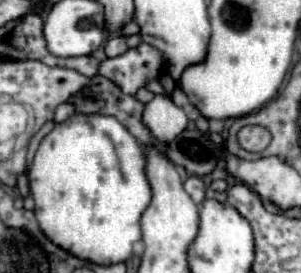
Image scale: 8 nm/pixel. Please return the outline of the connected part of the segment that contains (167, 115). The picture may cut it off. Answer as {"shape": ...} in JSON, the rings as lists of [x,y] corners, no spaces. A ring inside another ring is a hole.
{"shape":[[[155,96],[149,104],[145,104],[143,122],[159,142],[171,142],[189,124],[187,114],[167,96]]]}

